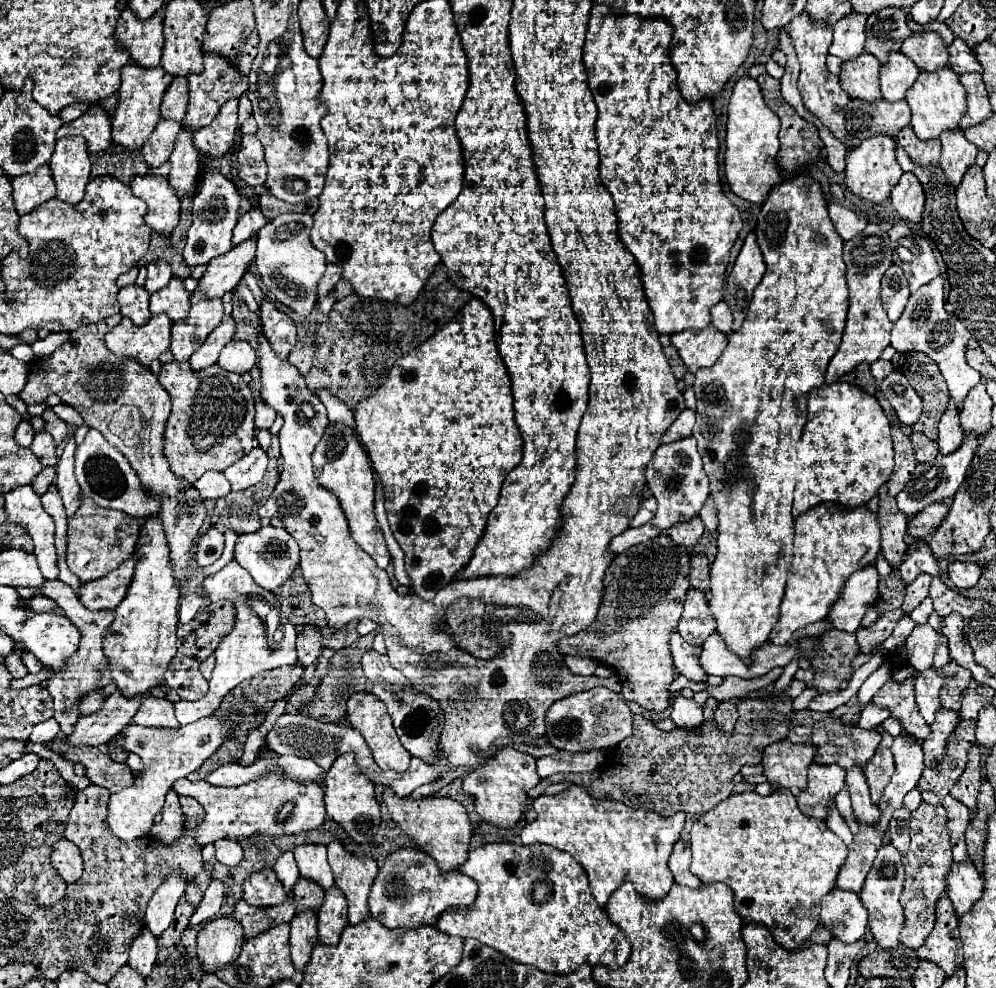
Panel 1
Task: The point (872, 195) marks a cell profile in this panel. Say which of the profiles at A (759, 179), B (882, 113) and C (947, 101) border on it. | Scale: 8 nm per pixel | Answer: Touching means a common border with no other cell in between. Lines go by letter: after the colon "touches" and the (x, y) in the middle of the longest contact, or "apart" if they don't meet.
A: apart
B: touches (876, 136)
C: apart

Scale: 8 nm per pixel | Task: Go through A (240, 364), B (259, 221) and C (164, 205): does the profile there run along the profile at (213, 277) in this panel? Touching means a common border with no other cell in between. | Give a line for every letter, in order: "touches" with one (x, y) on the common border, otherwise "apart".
A: apart
B: touches (244, 240)
C: apart

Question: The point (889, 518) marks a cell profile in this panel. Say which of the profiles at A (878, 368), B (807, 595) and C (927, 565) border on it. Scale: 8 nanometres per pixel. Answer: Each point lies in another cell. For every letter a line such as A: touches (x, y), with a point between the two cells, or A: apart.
A: apart
B: touches (880, 531)
C: touches (904, 554)

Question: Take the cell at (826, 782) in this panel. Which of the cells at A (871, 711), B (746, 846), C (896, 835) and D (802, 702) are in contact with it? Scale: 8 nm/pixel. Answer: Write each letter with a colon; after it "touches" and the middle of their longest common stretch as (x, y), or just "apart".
A: apart
B: touches (805, 813)
C: apart
D: apart

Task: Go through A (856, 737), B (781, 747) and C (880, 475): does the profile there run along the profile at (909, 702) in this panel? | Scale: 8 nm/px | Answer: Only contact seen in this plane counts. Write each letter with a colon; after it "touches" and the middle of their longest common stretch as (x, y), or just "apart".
A: apart
B: apart
C: apart

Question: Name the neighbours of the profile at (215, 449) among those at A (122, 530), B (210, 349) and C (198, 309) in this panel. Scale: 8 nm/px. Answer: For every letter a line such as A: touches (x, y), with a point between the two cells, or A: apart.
A: apart
B: touches (201, 369)
C: touches (180, 361)

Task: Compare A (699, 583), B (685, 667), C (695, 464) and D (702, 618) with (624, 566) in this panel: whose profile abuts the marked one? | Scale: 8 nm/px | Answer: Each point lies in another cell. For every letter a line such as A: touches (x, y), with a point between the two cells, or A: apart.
A: touches (688, 571)
B: touches (671, 651)
C: touches (639, 543)
D: touches (682, 608)

